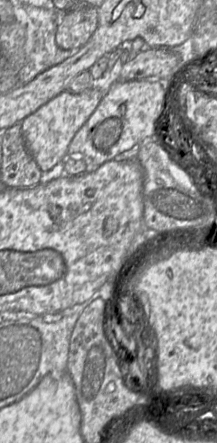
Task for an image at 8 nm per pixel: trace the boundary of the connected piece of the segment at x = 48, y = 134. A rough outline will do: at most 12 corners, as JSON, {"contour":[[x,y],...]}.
{"contour":[[119,58],[77,94],[66,89],[21,121],[43,172],[119,79]]}

